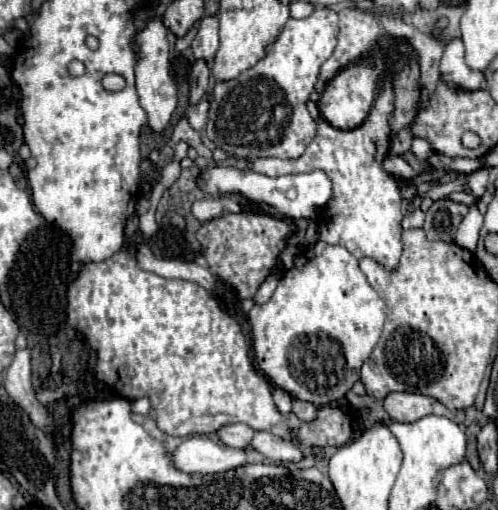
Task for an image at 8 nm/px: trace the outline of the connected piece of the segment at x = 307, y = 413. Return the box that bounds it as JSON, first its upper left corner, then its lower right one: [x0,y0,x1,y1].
[292,400,316,420]

